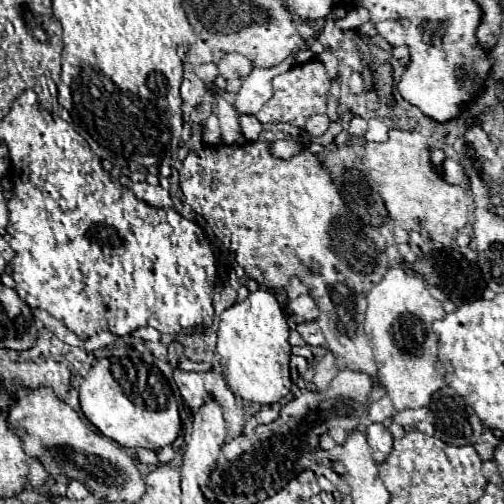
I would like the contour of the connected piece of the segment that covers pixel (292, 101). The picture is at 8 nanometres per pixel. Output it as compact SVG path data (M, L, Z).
M311 59L303 65L295 65L285 75L277 75L273 79L273 97L265 103L265 107L255 115L261 123L291 123L303 127L305 121L317 113L325 113L328 87L331 87L326 69L318 59Z

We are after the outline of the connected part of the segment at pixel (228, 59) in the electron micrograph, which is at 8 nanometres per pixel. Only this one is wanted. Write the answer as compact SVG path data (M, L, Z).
M229 53L217 63L217 69L219 69L219 75L223 75L227 81L231 81L231 79L245 79L255 67L247 57L243 57L239 53Z

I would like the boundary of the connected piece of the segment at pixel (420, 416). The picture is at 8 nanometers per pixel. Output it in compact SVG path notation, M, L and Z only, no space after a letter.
M443 387L439 389L429 407L425 409L419 409L419 411L401 411L393 417L395 423L399 423L405 431L411 431L411 429L417 429L425 435L431 435L431 437L437 437L449 445L475 445L483 433L483 423L479 421L479 417L473 413L473 409L465 403L465 399L461 399L451 387Z

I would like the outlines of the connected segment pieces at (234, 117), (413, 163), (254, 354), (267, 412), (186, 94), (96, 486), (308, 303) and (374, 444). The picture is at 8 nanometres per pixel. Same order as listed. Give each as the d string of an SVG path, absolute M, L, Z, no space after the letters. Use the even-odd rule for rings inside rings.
M219 95L217 99L217 117L219 117L219 125L221 125L221 141L225 145L233 145L239 141L241 137L241 127L239 127L239 115L233 107L229 107L225 103L225 99L221 99Z
M389 131L389 141L385 143L365 143L365 167L371 179L379 185L379 195L385 201L389 215L405 229L417 231L423 237L443 243L449 247L459 235L461 221L469 209L469 195L459 185L449 185L429 161L429 145L417 131Z
M257 289L243 303L235 303L233 307L225 309L219 319L217 353L221 355L220 364L229 389L235 393L235 397L249 403L279 403L293 385L289 377L291 345L286 314L273 293Z
M263 407L261 411L255 413L255 419L257 419L259 423L271 423L271 421L277 419L277 415L279 415L277 407Z
M185 71L183 83L181 83L181 97L183 97L183 101L189 103L189 105L199 105L205 93L207 93L207 89L205 89L203 81L193 71Z
M51 387L25 389L23 399L15 395L15 389L11 393L15 401L7 411L7 425L21 439L25 453L37 459L47 473L77 479L85 483L87 491L105 501L135 503L141 499L145 483L135 461L113 439L91 429L73 407L57 399Z
M299 295L297 299L289 301L289 309L305 321L313 321L313 319L319 317L319 309L309 295Z
M373 423L373 425L367 427L365 437L367 437L367 443L369 443L371 449L373 449L373 459L375 459L375 463L381 465L381 463L387 459L389 451L393 449L393 437L391 437L391 433L389 433L383 425L375 425L375 423Z

